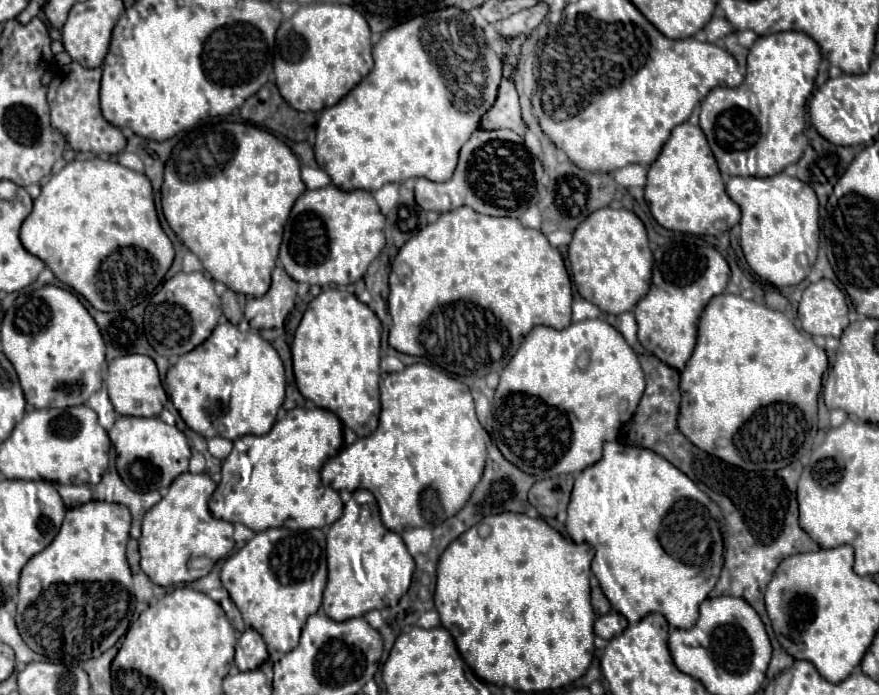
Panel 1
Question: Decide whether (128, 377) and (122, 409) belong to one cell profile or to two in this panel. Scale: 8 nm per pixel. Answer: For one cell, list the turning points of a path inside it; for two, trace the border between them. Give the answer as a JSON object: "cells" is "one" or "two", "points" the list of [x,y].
{"cells":"one","points":[[128,393]]}

